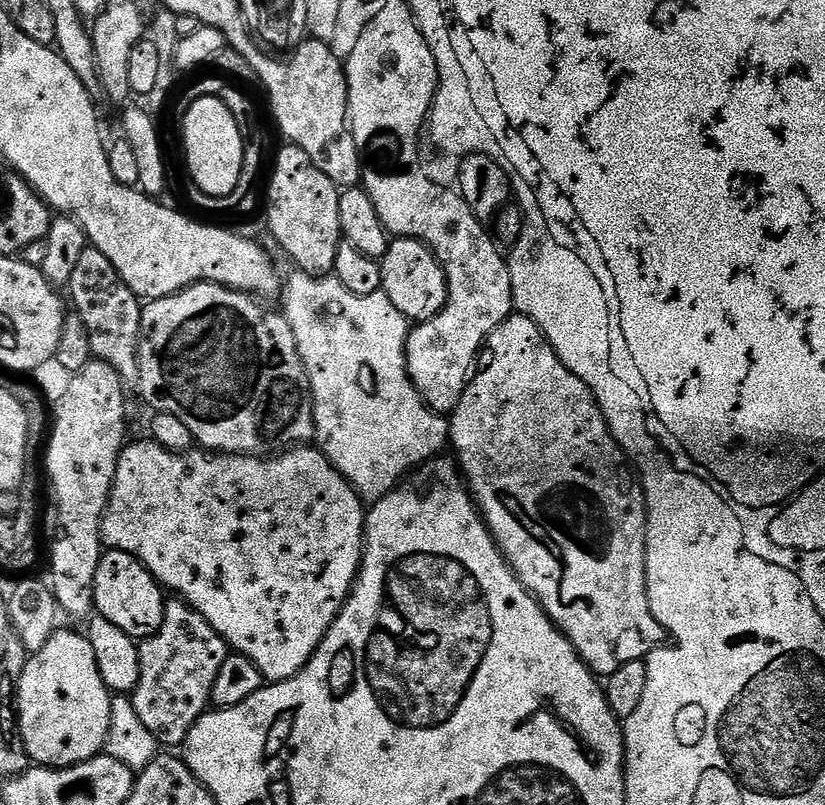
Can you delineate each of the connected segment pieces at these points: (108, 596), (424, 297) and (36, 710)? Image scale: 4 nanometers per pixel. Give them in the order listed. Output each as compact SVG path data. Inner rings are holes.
M108 550L101 555L98 562L98 574L94 574L94 608L106 622L114 622L133 640L139 642L158 634L164 617L166 603L165 589L134 558L125 552Z
M396 238L391 241L383 260L382 290L398 306L398 310L410 322L423 322L434 318L446 306L448 283L444 265L436 261L434 255L423 240L405 240Z
M57 630L50 638L50 642L46 642L46 646L42 646L42 650L29 655L26 662L26 670L22 670L20 685L16 688L16 710L20 718L20 733L22 734L22 742L26 742L26 750L30 754L33 765L41 768L69 768L101 755L104 752L104 744L108 741L108 735L110 734L112 697L113 693L109 692L106 682L102 682L102 674L98 674L98 658L94 658L94 646L90 646L87 635L80 633L79 636L76 632Z

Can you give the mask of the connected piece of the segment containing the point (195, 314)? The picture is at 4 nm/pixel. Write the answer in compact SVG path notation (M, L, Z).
M191 284L173 296L147 301L142 308L140 323L140 396L152 407L153 413L174 414L189 428L193 441L201 449L209 452L226 452L234 456L258 456L267 458L279 454L293 446L304 446L316 439L316 423L312 417L312 391L310 378L304 369L298 346L294 342L294 330L290 330L288 320L279 311L271 312L263 308L257 297L247 292L236 292L223 288L220 284Z

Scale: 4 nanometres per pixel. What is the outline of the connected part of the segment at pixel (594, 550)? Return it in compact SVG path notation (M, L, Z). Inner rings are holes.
M513 314L502 322L489 334L488 341L484 343L482 364L484 369L477 371L469 379L464 388L458 406L450 413L450 448L456 451L456 460L464 471L466 487L484 517L485 524L496 539L500 553L508 559L508 565L514 574L526 586L526 590L535 598L544 612L552 619L552 623L560 629L560 633L572 643L574 650L580 655L584 663L597 677L607 678L618 670L618 666L626 666L626 662L643 660L665 643L666 633L664 627L654 618L648 601L646 590L646 526L648 525L648 511L644 501L644 489L634 475L633 469L626 463L623 450L610 434L606 418L602 410L596 405L596 399L591 390L558 358L558 354L550 346L550 342L542 334L542 330L530 318Z

